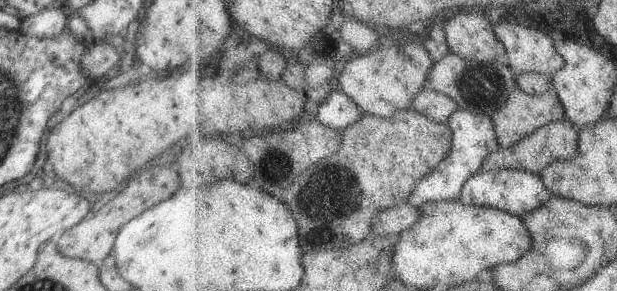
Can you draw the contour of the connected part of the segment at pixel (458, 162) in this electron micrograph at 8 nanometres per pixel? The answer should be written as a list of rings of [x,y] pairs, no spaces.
[[[459,110],[453,116],[449,125],[454,131],[453,150],[449,158],[433,174],[427,176],[418,189],[414,191],[414,195],[409,200],[414,206],[422,208],[430,202],[460,200],[470,179],[473,179],[484,170],[486,159],[489,159],[490,155],[493,155],[496,151],[501,150],[497,124],[494,122],[493,117]]]

